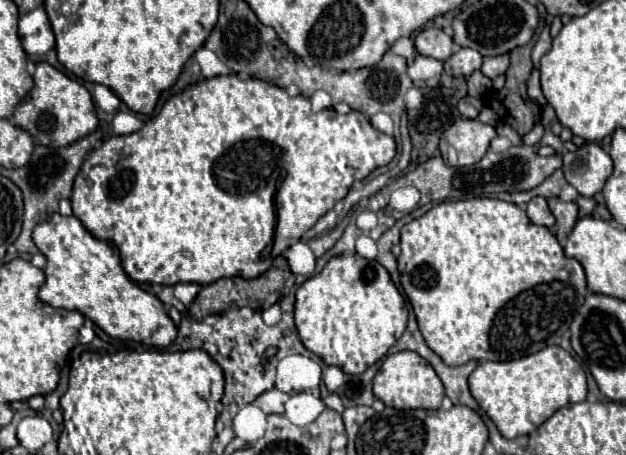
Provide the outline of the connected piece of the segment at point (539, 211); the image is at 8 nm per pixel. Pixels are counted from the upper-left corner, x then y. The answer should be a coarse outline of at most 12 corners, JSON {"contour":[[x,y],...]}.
{"contour":[[537,196],[527,204],[533,224],[553,228],[555,218],[547,200]]}

